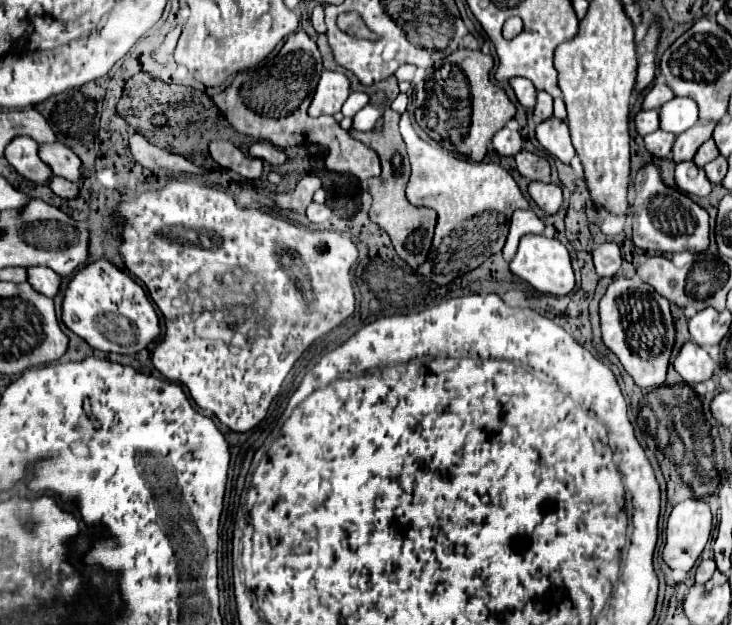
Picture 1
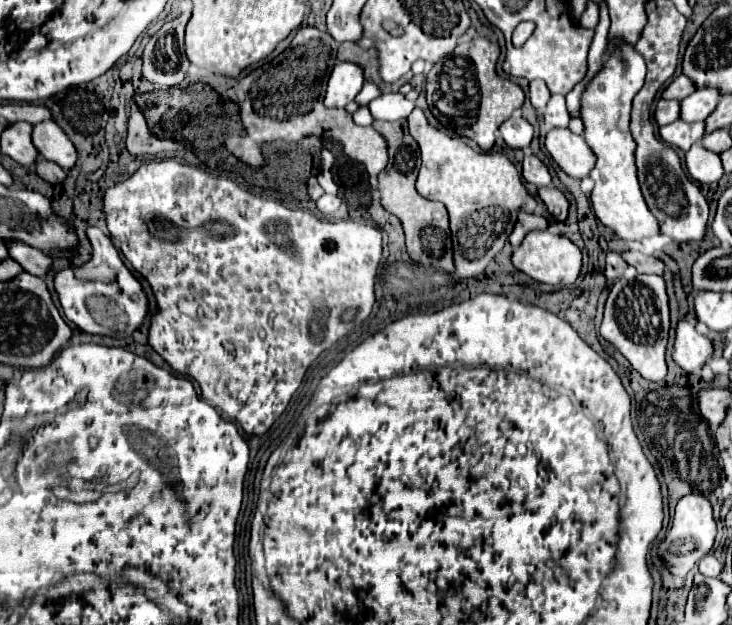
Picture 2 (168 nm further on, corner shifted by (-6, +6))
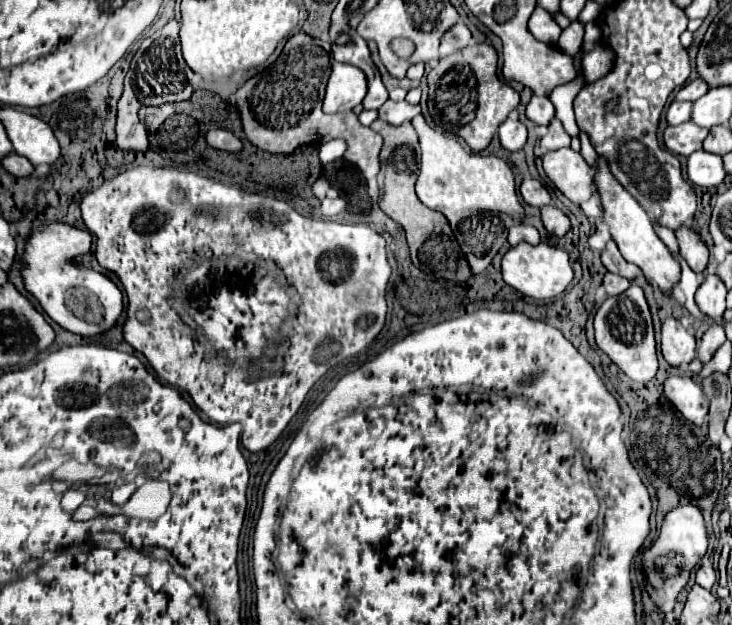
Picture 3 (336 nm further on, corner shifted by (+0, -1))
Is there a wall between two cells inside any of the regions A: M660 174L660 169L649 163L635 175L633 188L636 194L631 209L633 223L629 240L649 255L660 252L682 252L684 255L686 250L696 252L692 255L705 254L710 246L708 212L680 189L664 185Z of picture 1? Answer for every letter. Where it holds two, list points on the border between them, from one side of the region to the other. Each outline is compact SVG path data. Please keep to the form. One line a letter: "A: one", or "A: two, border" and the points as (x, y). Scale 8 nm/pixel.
A: one

